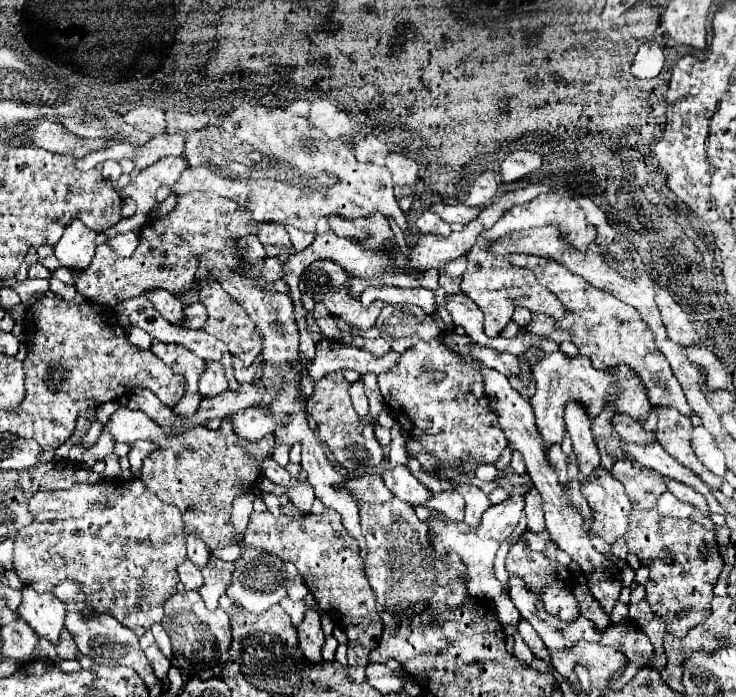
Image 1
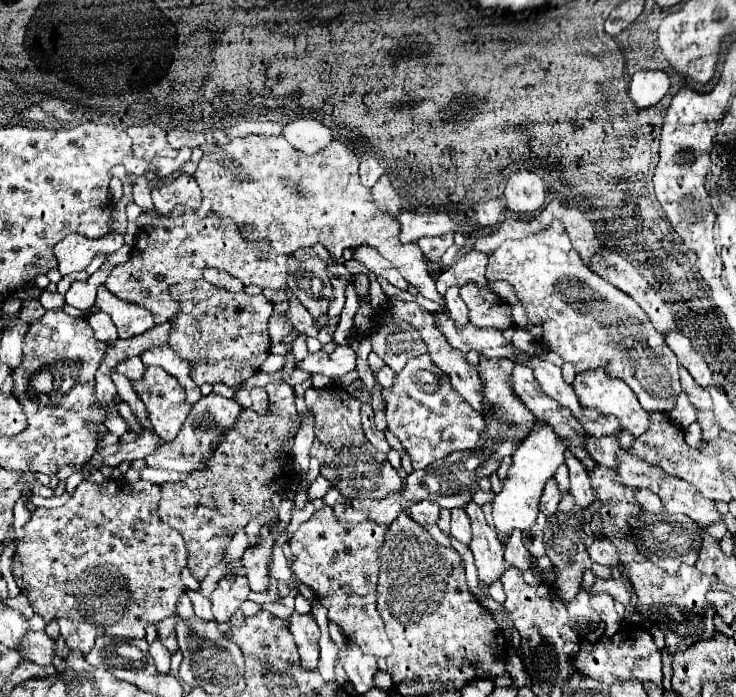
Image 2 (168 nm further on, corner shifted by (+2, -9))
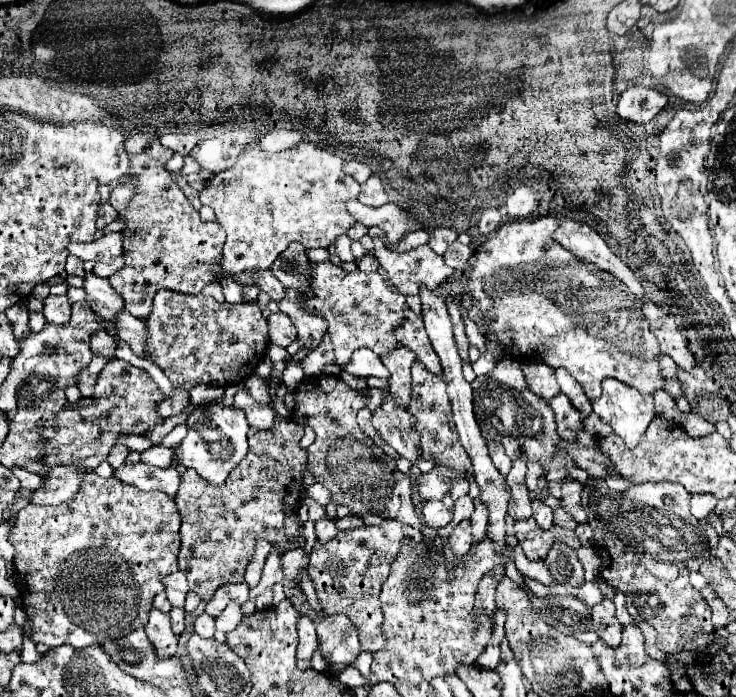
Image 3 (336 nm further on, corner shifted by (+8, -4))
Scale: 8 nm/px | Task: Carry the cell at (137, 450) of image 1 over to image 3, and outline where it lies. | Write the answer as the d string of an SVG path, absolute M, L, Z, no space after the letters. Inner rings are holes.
M212 402L206 408L198 408L188 418L188 434L178 446L180 462L186 468L196 470L208 484L220 486L226 482L230 472L238 466L238 462L248 452L248 422L242 410L238 408L226 408L220 402Z

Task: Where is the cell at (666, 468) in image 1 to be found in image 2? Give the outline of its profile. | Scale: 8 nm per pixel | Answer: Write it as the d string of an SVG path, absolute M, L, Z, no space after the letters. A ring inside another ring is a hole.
M590 437L586 441L586 447L588 447L588 453L596 457L598 465L606 465L612 469L616 469L616 457L620 457L620 453L628 453L628 449L620 447L620 443L614 437L602 437L602 439Z

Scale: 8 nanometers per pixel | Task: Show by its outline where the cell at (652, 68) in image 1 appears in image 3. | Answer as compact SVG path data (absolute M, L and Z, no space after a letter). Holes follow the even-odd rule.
M630 86L622 98L618 100L616 114L628 122L650 122L656 114L666 108L668 100L660 90L644 88L644 86Z

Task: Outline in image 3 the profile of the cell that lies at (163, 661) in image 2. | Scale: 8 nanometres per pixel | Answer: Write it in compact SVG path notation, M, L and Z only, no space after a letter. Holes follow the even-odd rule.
M156 608L150 610L150 620L146 626L146 634L160 658L176 654L178 648L178 634L172 632L172 622L168 612L160 612Z

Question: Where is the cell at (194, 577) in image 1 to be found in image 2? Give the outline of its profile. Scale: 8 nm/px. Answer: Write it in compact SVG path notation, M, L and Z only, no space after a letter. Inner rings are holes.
M186 591L186 595L190 597L190 601L192 601L192 605L194 605L194 613L200 617L200 619L204 619L204 621L210 621L212 619L212 607L210 607L210 601L200 593L200 591Z

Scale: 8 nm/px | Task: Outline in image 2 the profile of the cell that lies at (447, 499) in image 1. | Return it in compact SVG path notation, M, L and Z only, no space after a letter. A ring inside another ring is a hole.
M452 509L452 537L462 541L464 545L470 543L470 519L464 509Z

